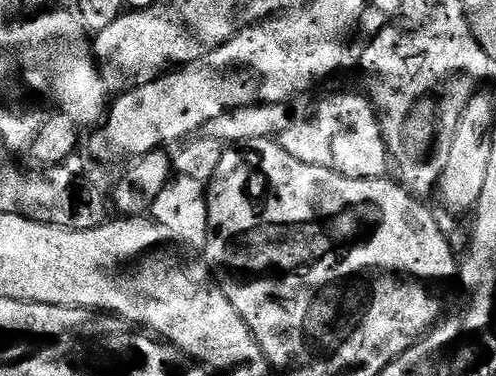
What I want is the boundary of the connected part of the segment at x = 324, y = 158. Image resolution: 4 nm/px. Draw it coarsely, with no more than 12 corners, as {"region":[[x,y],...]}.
{"region":[[364,94],[327,96],[279,136],[291,157],[347,177],[391,167]]}

